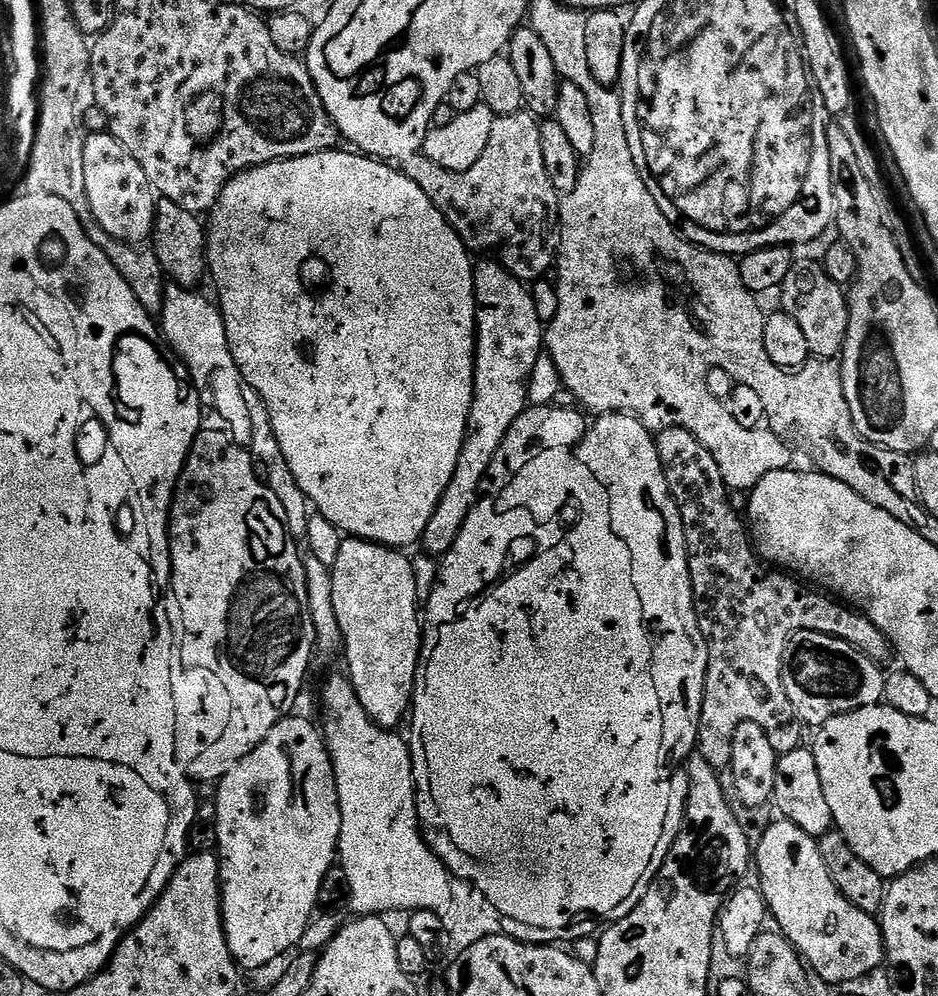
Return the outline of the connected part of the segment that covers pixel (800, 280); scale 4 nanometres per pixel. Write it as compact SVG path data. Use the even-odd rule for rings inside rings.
M797 263L788 271L782 285L783 292L783 311L788 312L790 318L798 322L798 326L802 326L802 334L806 334L809 353L816 358L839 357L848 333L848 297L845 289L833 282L819 263Z

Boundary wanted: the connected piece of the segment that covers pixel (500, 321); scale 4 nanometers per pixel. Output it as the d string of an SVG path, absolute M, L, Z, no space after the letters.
M484 258L484 260L475 265L472 281L474 282L474 286L476 287L476 297L477 299L484 300L486 298L487 302L492 304L492 308L483 309L482 315L477 319L476 322L476 396L472 400L472 413L470 414L470 418L468 419L468 430L469 433L464 437L464 445L462 446L462 454L460 455L460 461L458 462L458 466L454 470L454 478L450 478L450 486L446 486L446 494L442 494L442 498L438 502L438 506L434 510L434 518L430 518L430 526L426 526L426 530L424 531L424 538L422 541L423 551L427 553L427 555L433 558L442 558L445 556L447 552L454 546L454 542L458 538L458 534L462 530L462 526L466 522L466 518L470 514L470 510L475 506L477 500L481 494L481 484L484 480L484 475L487 473L488 467L490 466L490 462L494 458L494 454L498 449L502 446L502 442L506 438L506 434L510 430L510 426L514 426L514 422L521 416L524 412L524 409L529 407L528 403L528 380L532 376L532 371L534 370L534 362L538 362L538 358L542 355L542 349L546 344L546 328L542 323L540 325L540 312L536 309L536 304L532 301L532 296L527 292L525 281L519 280L517 276L513 276L511 272L508 271L507 268L504 267L503 264L497 262L492 258Z

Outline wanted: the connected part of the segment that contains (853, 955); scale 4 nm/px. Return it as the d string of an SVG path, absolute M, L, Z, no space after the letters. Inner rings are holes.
M783 818L777 819L777 824L772 824L764 833L760 836L760 845L756 848L756 868L760 871L760 881L758 881L758 887L760 893L764 896L764 901L768 903L768 910L771 919L776 919L775 927L779 931L783 932L785 940L789 940L792 945L795 946L796 951L800 953L804 960L811 960L813 964L816 964L816 968L820 969L820 972L824 976L828 977L828 980L845 980L848 977L858 976L862 972L868 971L868 968L872 968L876 961L880 960L880 948L884 944L884 937L878 937L877 931L880 928L879 919L871 911L860 908L857 904L853 904L844 893L838 890L838 886L834 882L834 878L830 878L830 870L826 866L826 862L822 858L820 853L820 845L817 837L806 834L806 830L802 830L798 826L794 826L790 821Z

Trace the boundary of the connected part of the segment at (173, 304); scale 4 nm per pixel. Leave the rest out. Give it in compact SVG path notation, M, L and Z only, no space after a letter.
M168 286L164 290L164 308L158 317L159 327L162 329L162 335L169 344L172 345L172 351L183 360L184 365L188 367L189 376L196 378L202 372L202 366L209 363L210 358L228 358L230 357L230 346L226 338L226 326L224 320L220 317L220 309L215 303L212 304L204 296L199 296L199 291L191 288L181 288L179 286Z

